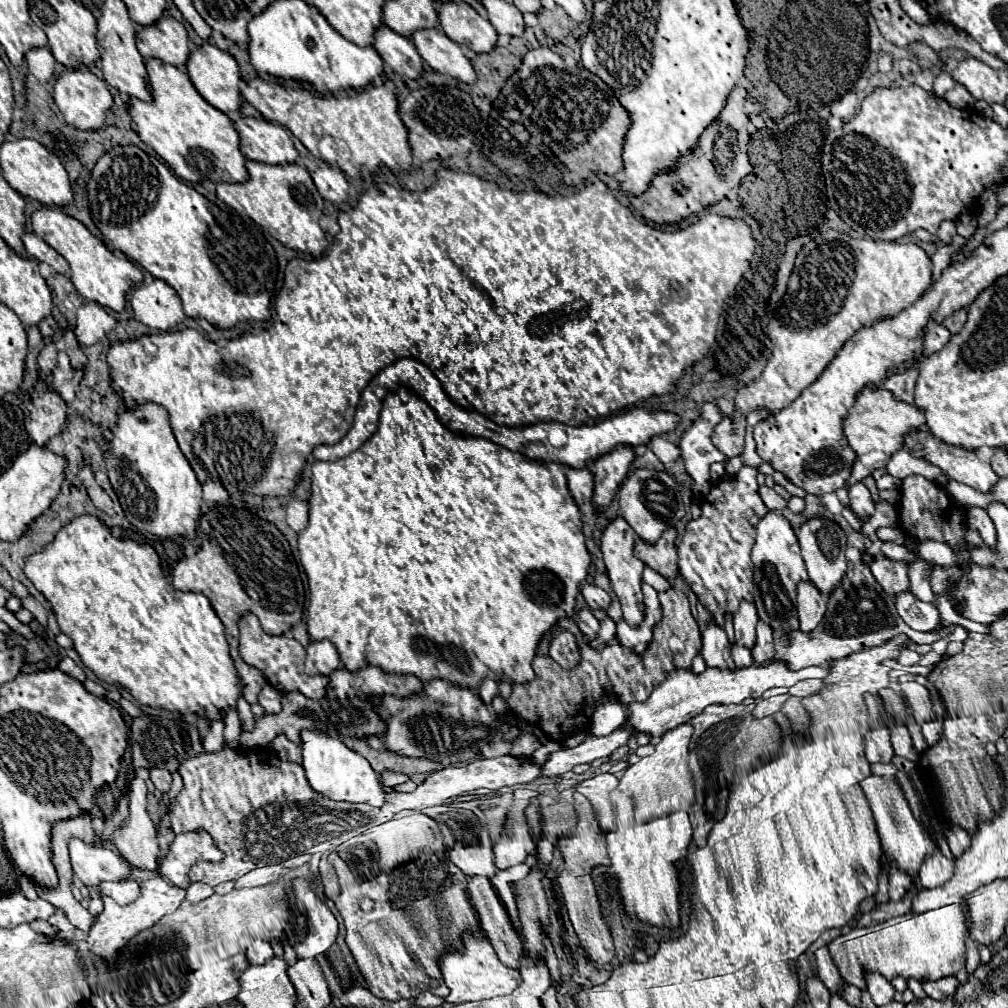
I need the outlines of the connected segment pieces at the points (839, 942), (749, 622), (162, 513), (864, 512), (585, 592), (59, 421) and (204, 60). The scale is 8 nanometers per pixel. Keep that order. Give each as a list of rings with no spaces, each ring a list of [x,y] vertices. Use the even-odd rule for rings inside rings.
[[[960,904],[942,906],[922,914],[908,912],[898,918],[890,918],[882,924],[865,928],[853,928],[828,944],[832,960],[846,984],[856,984],[860,990],[866,988],[864,974],[878,970],[888,980],[894,976],[924,980],[938,980],[952,976],[966,962],[964,936],[968,936],[966,912]]]
[[[740,602],[740,608],[734,614],[734,630],[736,630],[738,646],[746,646],[746,648],[754,646],[756,624],[758,624],[758,614],[754,602]]]
[[[142,402],[120,412],[112,438],[106,440],[104,460],[110,484],[126,518],[138,530],[160,538],[194,538],[200,518],[202,488],[190,462],[178,448],[166,408],[154,402]]]
[[[856,482],[848,488],[850,494],[850,508],[856,516],[860,518],[868,518],[870,514],[874,514],[874,502],[872,496],[868,492],[868,488],[862,482]]]
[[[586,584],[584,588],[582,588],[582,596],[584,596],[584,600],[586,600],[586,604],[592,608],[592,610],[608,610],[608,606],[610,606],[610,594],[608,592],[604,592],[602,588],[598,588],[598,586],[592,586],[592,584]]]
[[[46,390],[30,400],[24,410],[24,426],[36,444],[46,444],[58,436],[66,424],[68,406],[58,392]]]
[[[204,42],[202,46],[196,46],[196,48],[190,52],[186,70],[188,70],[188,76],[190,76],[192,84],[194,84],[194,88],[200,92],[200,96],[202,96],[208,104],[212,104],[214,108],[218,108],[218,110],[224,112],[224,114],[236,112],[236,110],[240,108],[240,90],[238,90],[240,72],[238,72],[236,60],[234,60],[228,52],[216,48],[216,46],[212,46],[212,44],[208,44],[208,42]]]

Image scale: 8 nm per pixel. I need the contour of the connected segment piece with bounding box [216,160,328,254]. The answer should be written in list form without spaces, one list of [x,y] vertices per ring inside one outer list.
[[[246,160],[246,170],[246,182],[220,182],[216,186],[218,198],[230,208],[234,208],[234,200],[238,200],[244,212],[284,246],[308,254],[322,254],[328,246],[326,234],[318,224],[324,200],[316,192],[310,172],[298,164],[262,164],[254,160]]]

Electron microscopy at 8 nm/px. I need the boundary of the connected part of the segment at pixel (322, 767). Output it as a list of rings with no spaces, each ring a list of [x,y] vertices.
[[[302,730],[302,768],[306,772],[306,780],[310,788],[322,794],[328,800],[346,800],[346,802],[366,802],[372,806],[384,804],[384,790],[380,784],[378,774],[372,770],[368,760],[364,760],[354,750],[346,748],[338,738],[330,738],[324,732]]]

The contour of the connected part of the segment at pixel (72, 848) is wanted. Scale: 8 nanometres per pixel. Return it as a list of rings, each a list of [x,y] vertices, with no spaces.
[[[70,838],[68,852],[74,874],[86,886],[98,886],[104,880],[124,880],[128,874],[128,862],[106,848]]]

